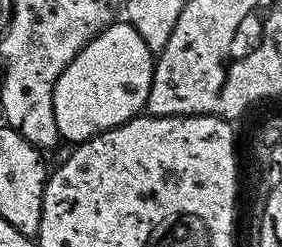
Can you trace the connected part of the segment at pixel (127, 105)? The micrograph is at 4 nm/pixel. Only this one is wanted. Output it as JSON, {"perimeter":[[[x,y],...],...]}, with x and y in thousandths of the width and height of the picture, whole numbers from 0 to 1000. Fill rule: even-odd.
{"perimeter":[[[408,93],[330,150],[234,263],[191,340],[191,445],[223,575],[309,571],[344,538],[408,522],[514,445],[546,300],[550,219],[457,93]]]}

